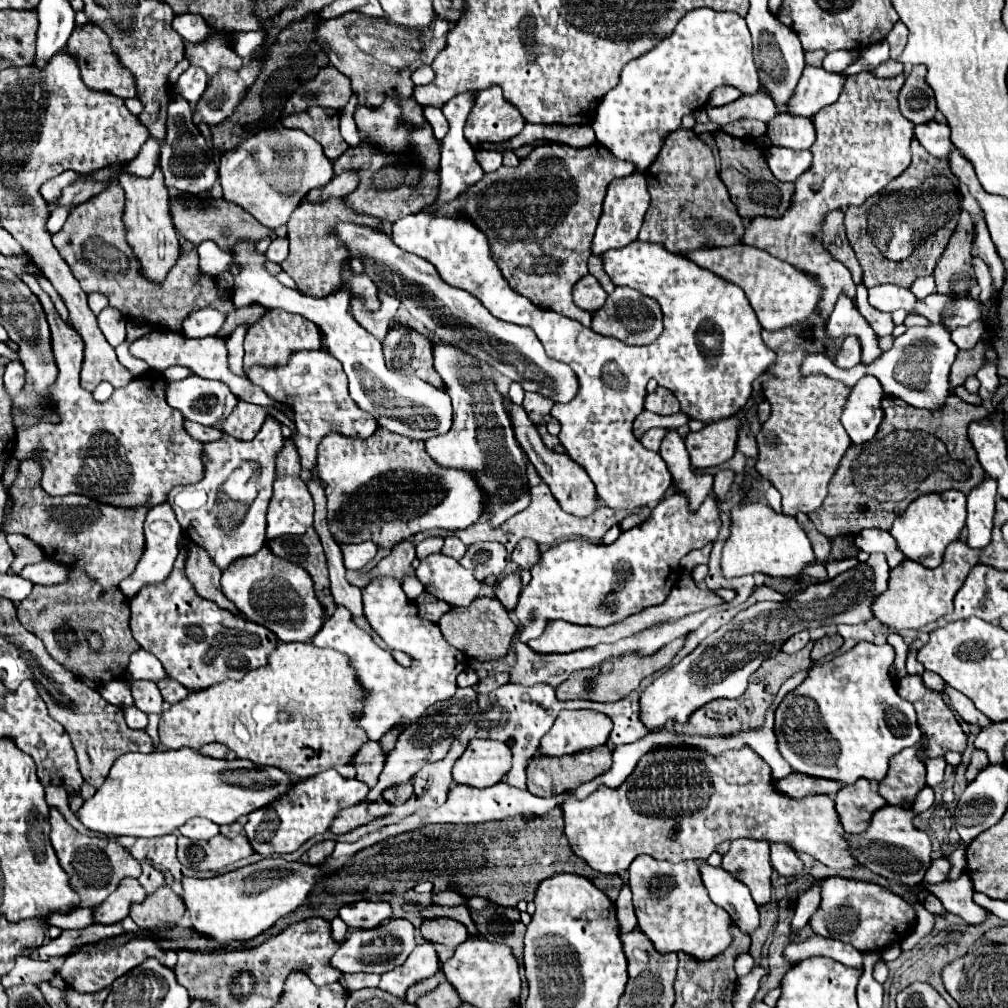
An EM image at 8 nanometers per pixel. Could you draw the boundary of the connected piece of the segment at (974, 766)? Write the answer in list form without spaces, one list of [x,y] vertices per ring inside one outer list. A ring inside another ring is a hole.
[[[975,749],[975,753],[973,753],[973,757],[971,757],[971,765],[967,767],[967,781],[973,781],[975,777],[977,777],[977,773],[979,771],[983,771],[985,767],[989,765],[989,759],[987,759],[987,753],[985,751],[981,751],[981,749]]]

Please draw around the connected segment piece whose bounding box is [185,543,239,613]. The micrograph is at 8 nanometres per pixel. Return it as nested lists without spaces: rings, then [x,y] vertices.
[[[187,543],[187,559],[185,559],[185,575],[191,581],[193,589],[209,601],[215,601],[217,605],[221,605],[223,609],[229,611],[237,611],[237,607],[233,607],[233,603],[229,603],[229,599],[221,593],[221,571],[219,567],[213,563],[213,559],[209,559],[207,551],[203,551],[201,547],[197,547],[195,543]]]

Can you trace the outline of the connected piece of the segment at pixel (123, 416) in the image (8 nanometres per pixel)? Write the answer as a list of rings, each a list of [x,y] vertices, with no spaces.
[[[25,273],[21,281],[37,295],[45,309],[59,367],[51,395],[61,421],[57,425],[37,423],[17,433],[19,459],[35,457],[33,449],[43,449],[43,453],[35,457],[43,465],[41,487],[49,495],[77,493],[113,507],[153,509],[167,501],[167,493],[175,485],[199,483],[205,475],[205,447],[185,431],[185,417],[167,405],[165,377],[149,369],[127,387],[115,389],[109,401],[95,401],[93,395],[81,387],[83,339],[61,319],[51,297],[39,287],[33,275]]]

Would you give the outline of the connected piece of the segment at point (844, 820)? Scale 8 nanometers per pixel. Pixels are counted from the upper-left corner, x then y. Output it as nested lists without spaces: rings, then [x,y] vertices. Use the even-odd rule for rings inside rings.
[[[859,779],[853,785],[845,785],[835,799],[841,825],[847,833],[865,831],[871,813],[883,805],[885,799],[881,799],[875,783],[869,779]]]

